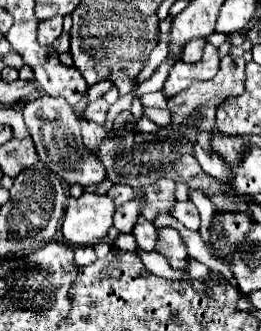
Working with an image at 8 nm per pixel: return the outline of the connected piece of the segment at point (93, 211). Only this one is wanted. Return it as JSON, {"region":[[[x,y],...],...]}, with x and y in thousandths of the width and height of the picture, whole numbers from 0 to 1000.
{"region":[[[322,580],[307,598],[268,598],[245,640],[238,707],[276,737],[352,743],[406,719],[414,689],[429,689],[429,647],[429,598]]]}

